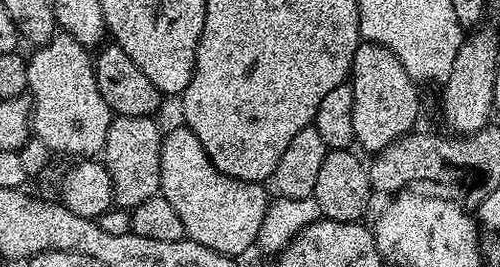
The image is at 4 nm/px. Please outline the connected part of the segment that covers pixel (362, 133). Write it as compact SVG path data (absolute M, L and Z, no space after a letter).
M359 41L354 59L350 65L348 85L354 89L354 111L352 112L352 128L354 129L355 143L369 152L377 152L388 148L388 144L411 133L418 122L418 90L413 78L404 72L404 64L396 60L396 52L384 48L375 42Z

